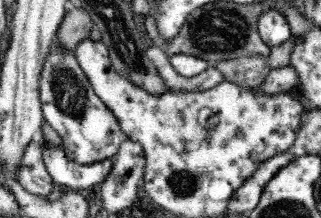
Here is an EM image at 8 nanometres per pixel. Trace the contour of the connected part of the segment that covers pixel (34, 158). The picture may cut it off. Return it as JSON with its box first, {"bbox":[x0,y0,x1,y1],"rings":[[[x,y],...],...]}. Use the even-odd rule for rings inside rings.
{"bbox":[16,135,55,197],"rings":[[[40,135],[36,136],[25,150],[25,155],[19,171],[16,172],[19,183],[28,193],[47,197],[55,182],[47,171],[46,165],[43,163],[43,139]]]}

